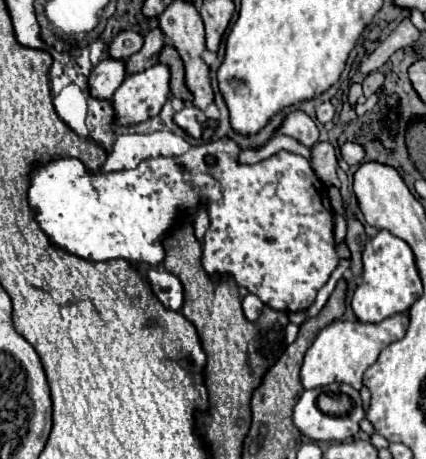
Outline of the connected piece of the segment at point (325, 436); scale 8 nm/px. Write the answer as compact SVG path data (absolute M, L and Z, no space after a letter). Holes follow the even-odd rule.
M335 384L329 388L313 388L305 390L299 398L299 402L293 408L293 422L299 428L299 432L315 442L341 442L359 432L359 422L365 418L365 412L361 408L361 398L359 392L353 390L349 384ZM333 390L347 394L353 402L351 412L345 418L339 416L329 416L319 410L317 398L321 392Z

